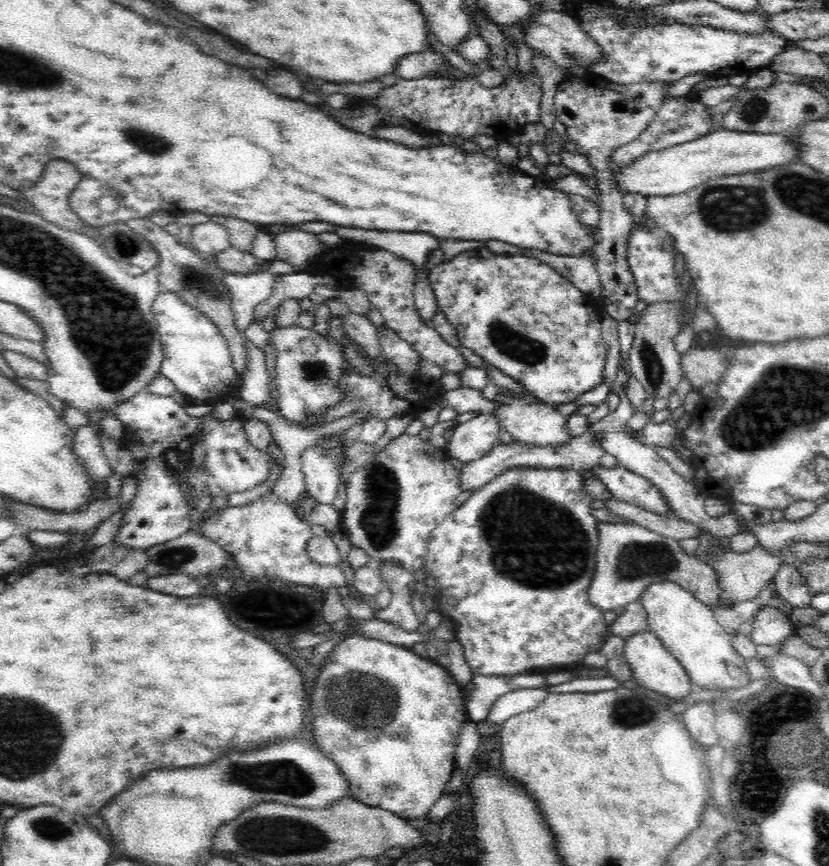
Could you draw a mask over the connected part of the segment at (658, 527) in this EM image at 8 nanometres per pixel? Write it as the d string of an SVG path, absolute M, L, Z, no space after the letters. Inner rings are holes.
M613 496L605 501L605 507L622 519L628 519L628 521L657 532L658 535L677 541L682 538L697 538L699 535L698 526L692 523L674 517L660 516L656 512L616 500Z

